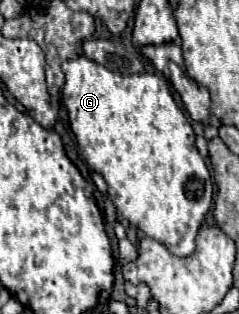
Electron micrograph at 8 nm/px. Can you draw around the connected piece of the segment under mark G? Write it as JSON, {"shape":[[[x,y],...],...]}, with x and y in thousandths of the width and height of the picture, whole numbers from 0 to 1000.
{"shape":[[[331,178],[322,191],[280,191],[264,204],[264,229],[272,229],[272,274],[264,274],[264,331],[289,357],[289,401],[322,439],[322,459],[331,459],[331,484],[339,497],[356,503],[356,516],[439,567],[448,580],[448,618],[456,631],[473,631],[473,650],[490,662],[490,682],[531,694],[548,713],[565,713],[582,732],[598,732],[623,758],[674,771],[715,809],[732,815],[791,815],[808,796],[816,796],[816,752],[883,662],[883,643],[891,643],[891,586],[883,586],[883,567],[874,567],[874,541],[858,529],[858,510],[833,497],[824,484],[824,465],[816,465],[816,427],[808,427],[808,408],[799,395],[782,389],[774,363],[749,350],[749,338],[732,331],[724,306],[715,306],[715,287],[707,287],[707,268],[690,248],[657,242],[657,236],[540,236],[540,242],[515,242],[515,236],[490,236],[490,229],[464,229],[448,223],[439,210],[423,204],[397,204],[389,191],[364,191],[356,178]]]}

